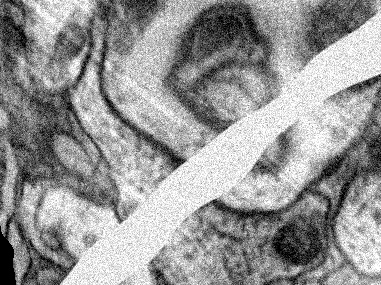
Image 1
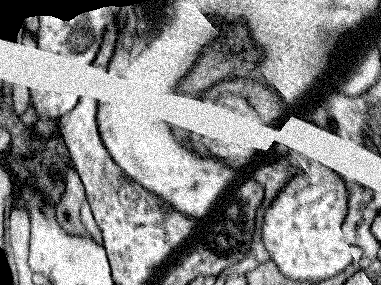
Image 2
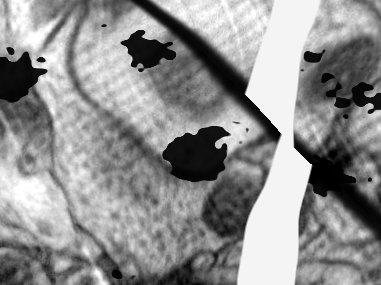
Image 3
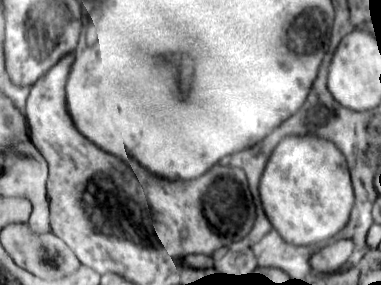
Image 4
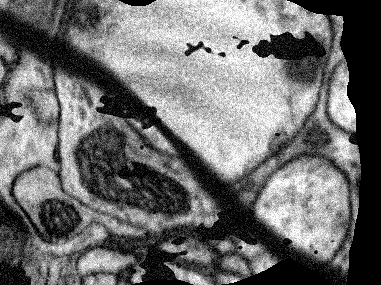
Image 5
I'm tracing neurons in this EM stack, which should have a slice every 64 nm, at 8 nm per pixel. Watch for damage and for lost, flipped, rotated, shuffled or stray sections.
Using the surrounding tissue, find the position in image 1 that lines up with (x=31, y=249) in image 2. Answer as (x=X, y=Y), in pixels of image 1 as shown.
(x=41, y=206)

